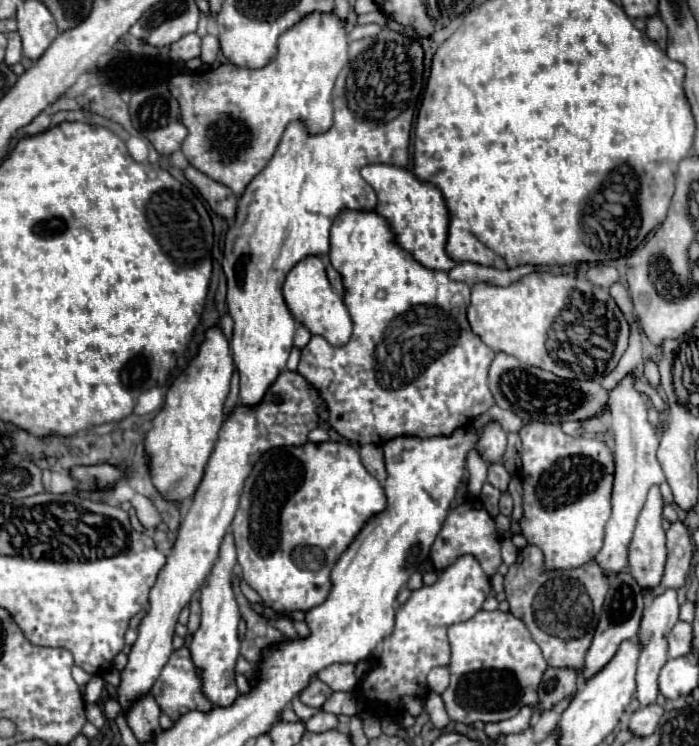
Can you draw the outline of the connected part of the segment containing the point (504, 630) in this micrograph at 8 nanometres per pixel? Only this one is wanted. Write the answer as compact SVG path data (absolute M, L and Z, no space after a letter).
M478 611L472 619L452 625L448 639L452 647L450 687L442 693L442 699L452 721L470 725L472 709L486 713L486 721L502 721L518 715L522 707L532 709L530 725L540 719L538 685L548 665L520 619L502 611Z

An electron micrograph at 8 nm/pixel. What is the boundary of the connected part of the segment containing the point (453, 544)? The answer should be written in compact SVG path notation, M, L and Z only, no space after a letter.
M462 503L456 509L450 511L442 531L438 533L432 551L430 551L430 559L436 567L436 571L440 573L442 569L450 567L458 557L462 555L472 555L474 559L480 561L480 567L484 569L484 573L488 577L496 575L498 567L502 565L502 557L500 557L500 543L502 537L498 535L496 527L494 527L494 519L488 515L488 511L484 507L476 509L472 503Z

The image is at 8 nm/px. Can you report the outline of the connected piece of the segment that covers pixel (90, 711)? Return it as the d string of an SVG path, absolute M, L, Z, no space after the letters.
M96 703L86 705L86 719L88 719L90 723L94 723L96 727L102 727L102 725L104 725L104 711L102 711Z

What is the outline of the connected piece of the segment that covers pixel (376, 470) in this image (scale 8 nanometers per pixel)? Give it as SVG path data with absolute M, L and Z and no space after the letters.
M362 445L360 447L360 457L362 457L362 465L366 467L366 471L370 471L380 483L384 483L386 469L384 469L382 447L378 447L378 445Z

